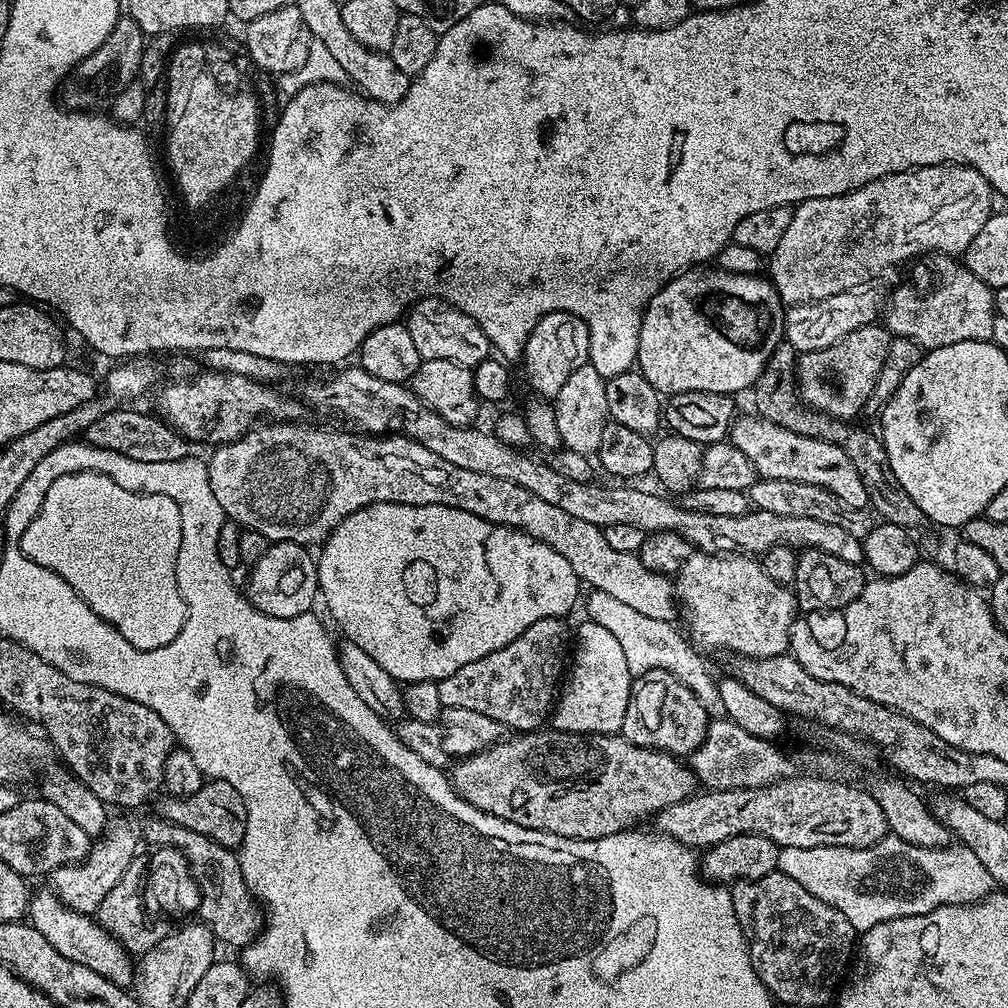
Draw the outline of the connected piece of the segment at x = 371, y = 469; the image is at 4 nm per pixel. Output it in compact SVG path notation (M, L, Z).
M337 430L334 434L334 452L332 458L328 458L334 462L326 462L328 480L320 482L320 494L298 492L298 496L266 496L270 494L266 490L268 484L262 488L260 484L240 484L242 470L232 470L232 466L220 464L218 458L215 460L211 455L206 460L210 490L214 490L214 498L218 498L218 506L222 506L225 517L239 524L241 529L262 534L269 542L281 540L305 546L319 545L328 539L345 516L371 504L450 506L466 510L491 524L524 532L530 538L550 546L550 550L558 550L558 554L562 554L562 558L574 566L574 574L589 589L605 591L611 597L618 598L623 605L646 614L647 618L671 621L676 608L678 612L678 597L673 581L654 570L646 570L637 553L622 554L619 550L613 550L606 543L603 528L582 522L582 518L573 518L571 514L566 514L566 510L550 506L550 502L538 498L538 494L530 494L530 490L522 490L522 486L506 482L506 478L462 470L462 466L454 466L446 462L446 458L438 458L434 450L426 450L426 446L407 436L357 434L348 430L348 438L344 438L344 430Z

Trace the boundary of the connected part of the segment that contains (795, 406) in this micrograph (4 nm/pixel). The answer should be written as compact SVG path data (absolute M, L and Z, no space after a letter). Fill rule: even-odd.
M781 341L775 348L774 355L768 360L764 373L754 385L755 411L764 419L786 430L794 430L794 434L802 434L815 440L825 440L838 446L844 451L846 458L854 462L854 470L858 470L858 478L862 478L862 486L866 486L871 511L881 521L916 530L920 523L925 523L926 517L922 514L922 510L918 510L918 502L914 502L914 498L910 498L910 494L902 490L898 478L894 478L894 470L890 470L883 440L875 431L867 432L866 429L859 428L856 422L839 420L836 416L827 416L825 412L816 412L813 408L805 406L794 383L797 359L798 353L793 347L787 344L787 341Z

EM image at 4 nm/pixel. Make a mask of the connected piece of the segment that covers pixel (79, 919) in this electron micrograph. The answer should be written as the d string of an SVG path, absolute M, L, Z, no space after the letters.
M55 891L40 892L31 897L28 905L27 919L33 928L62 954L62 958L70 958L70 962L79 962L94 970L94 974L102 974L110 982L114 982L120 988L128 988L131 980L134 980L134 960L128 950L116 939L109 935L108 931L100 926L91 915L83 912L75 912L67 908L61 902Z

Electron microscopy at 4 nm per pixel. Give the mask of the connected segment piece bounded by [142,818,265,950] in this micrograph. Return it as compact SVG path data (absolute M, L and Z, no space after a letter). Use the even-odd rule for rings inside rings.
M151 819L144 824L143 843L145 840L156 848L177 848L185 856L189 870L200 887L199 919L207 924L212 935L221 945L229 944L236 950L242 950L252 943L263 929L265 913L244 885L239 855L233 849L206 838L206 834L194 834L194 830L186 830L168 820Z

